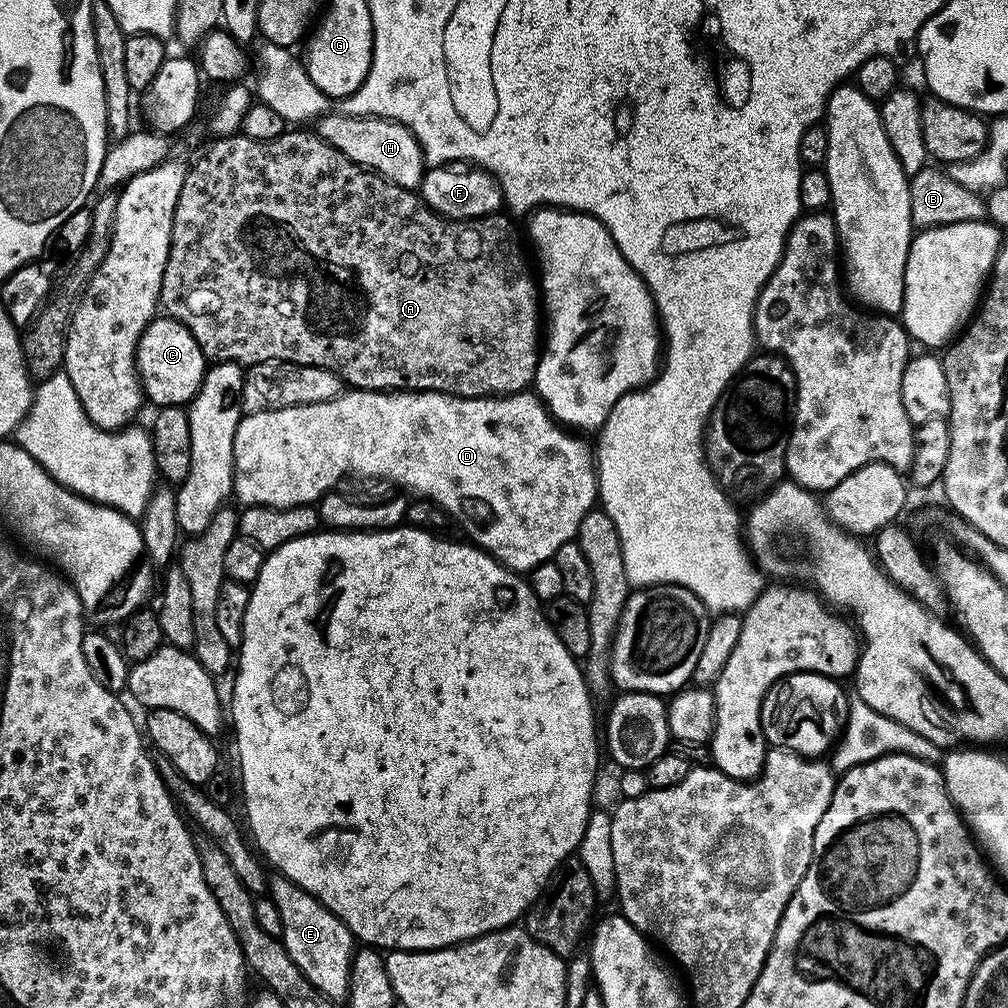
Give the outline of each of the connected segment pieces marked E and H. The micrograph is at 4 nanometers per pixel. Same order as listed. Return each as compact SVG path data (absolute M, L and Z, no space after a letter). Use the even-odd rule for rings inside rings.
M273 875L268 881L267 895L281 915L280 936L290 958L306 974L308 981L331 1000L340 1002L347 997L352 973L354 937L352 931L324 903L299 888L285 876Z
M330 112L317 121L316 132L356 164L379 173L395 185L413 190L419 187L426 171L424 152L404 124L384 117L349 116L347 113Z

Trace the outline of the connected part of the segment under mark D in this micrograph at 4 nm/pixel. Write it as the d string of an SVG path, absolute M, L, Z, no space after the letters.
M344 390L333 400L314 402L306 406L290 406L273 412L253 412L245 415L234 434L234 454L236 455L235 495L240 495L241 505L265 504L271 508L293 508L299 504L315 505L321 496L333 491L343 476L353 472L356 476L373 476L376 480L389 480L397 484L397 489L407 490L417 497L433 500L440 508L451 514L457 525L464 527L469 541L477 548L484 549L499 564L505 564L517 574L527 574L534 566L555 557L558 546L576 539L578 526L582 518L593 511L598 500L598 464L594 459L594 448L587 444L585 437L573 434L567 427L561 426L552 413L544 406L543 400L535 391L525 390L509 396L445 396L442 392L366 392L363 390Z

